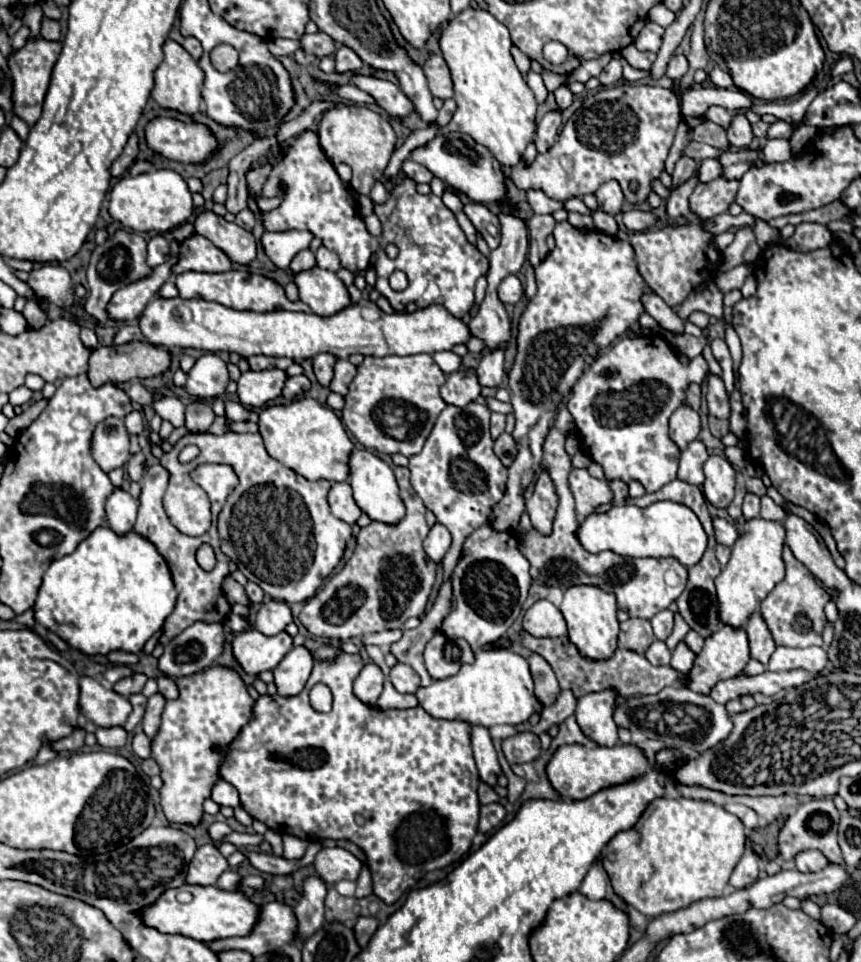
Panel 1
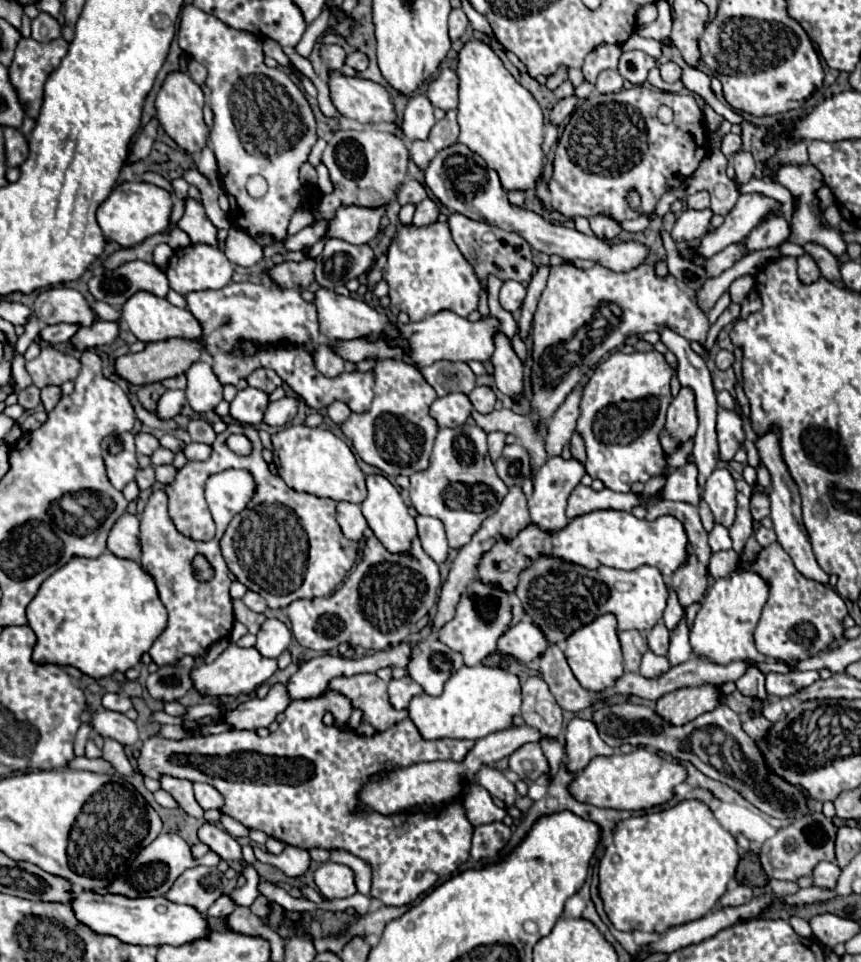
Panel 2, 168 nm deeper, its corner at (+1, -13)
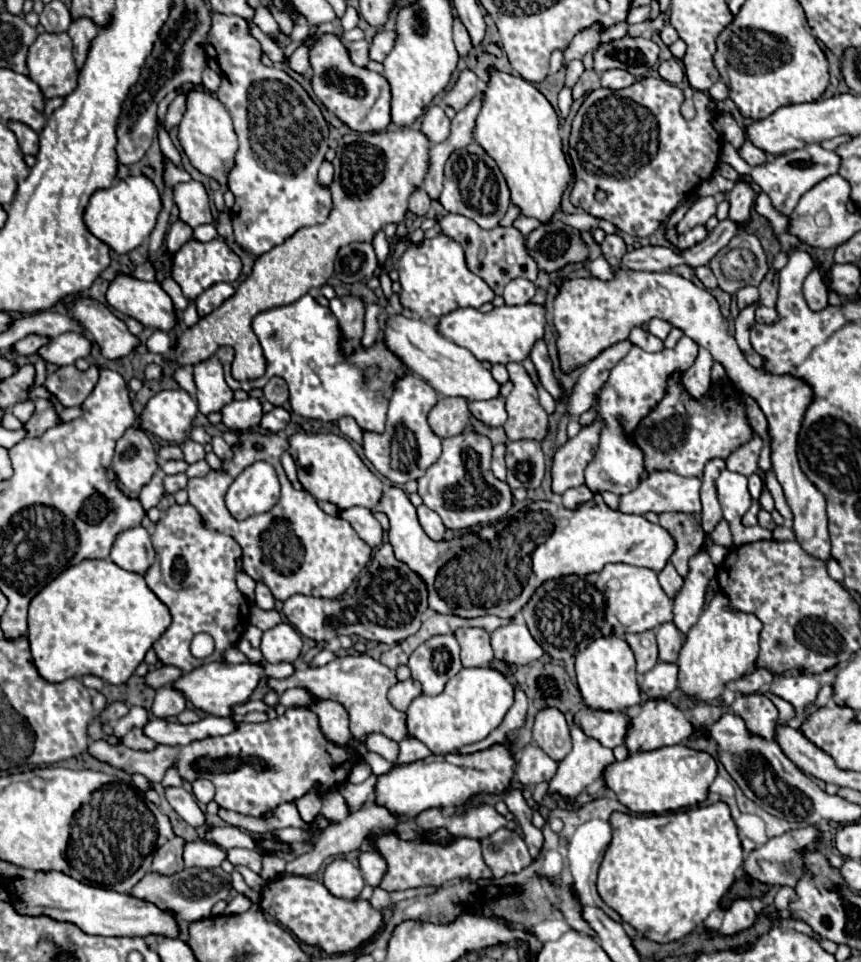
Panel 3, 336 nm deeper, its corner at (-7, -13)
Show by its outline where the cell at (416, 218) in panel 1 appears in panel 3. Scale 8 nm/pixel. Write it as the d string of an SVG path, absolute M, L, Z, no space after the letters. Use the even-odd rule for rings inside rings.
M445 234L425 238L421 244L409 244L405 254L397 262L397 272L401 282L401 304L403 308L413 310L421 320L441 318L465 306L481 308L495 298L493 290L489 290L489 286L485 286L485 282L467 268L461 244Z

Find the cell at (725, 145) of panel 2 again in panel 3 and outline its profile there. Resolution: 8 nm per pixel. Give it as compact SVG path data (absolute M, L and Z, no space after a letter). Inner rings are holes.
M749 140L743 142L743 146L739 148L739 156L749 164L749 166L759 166L759 164L765 164L767 156L763 150L759 150L757 146L753 146Z

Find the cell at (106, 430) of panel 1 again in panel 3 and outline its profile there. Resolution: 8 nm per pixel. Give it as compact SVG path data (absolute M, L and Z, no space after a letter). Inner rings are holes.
M129 428L115 446L113 468L127 490L139 492L157 470L157 456L151 440L141 428Z

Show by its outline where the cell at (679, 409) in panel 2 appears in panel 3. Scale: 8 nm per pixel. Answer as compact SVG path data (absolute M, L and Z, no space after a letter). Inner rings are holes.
M699 348L699 356L695 360L695 364L681 374L683 380L683 390L693 398L693 400L701 400L703 396L707 396L709 388L711 388L711 366L713 366L713 356L705 350Z

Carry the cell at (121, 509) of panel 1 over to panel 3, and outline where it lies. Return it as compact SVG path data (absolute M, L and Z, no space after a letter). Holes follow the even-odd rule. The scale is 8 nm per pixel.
M143 526L123 530L111 548L111 560L129 572L145 574L145 570L153 564L153 558L155 550L151 546L149 532Z

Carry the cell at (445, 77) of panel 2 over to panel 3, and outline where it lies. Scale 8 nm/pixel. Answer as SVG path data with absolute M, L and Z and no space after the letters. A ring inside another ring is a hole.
M463 70L459 74L455 86L443 96L443 102L447 106L451 106L453 110L461 110L473 100L477 90L479 90L479 78L471 70Z

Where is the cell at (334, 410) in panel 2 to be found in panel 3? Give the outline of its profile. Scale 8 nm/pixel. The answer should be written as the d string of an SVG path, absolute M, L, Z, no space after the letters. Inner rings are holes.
M351 416L341 418L337 424L339 424L339 430L341 430L343 436L347 436L349 440L355 440L355 442L361 444L361 434L363 434L363 430L359 428L359 424L357 424Z

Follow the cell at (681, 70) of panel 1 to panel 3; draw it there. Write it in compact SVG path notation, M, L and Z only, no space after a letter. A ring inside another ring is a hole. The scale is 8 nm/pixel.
M669 60L669 62L661 62L659 64L659 74L663 80L671 82L671 84L679 84L685 78L685 72L681 68L681 64L677 60Z

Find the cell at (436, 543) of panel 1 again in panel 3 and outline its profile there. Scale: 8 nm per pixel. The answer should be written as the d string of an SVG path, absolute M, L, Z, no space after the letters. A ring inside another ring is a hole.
M421 504L417 508L417 516L419 516L419 522L421 522L423 530L427 532L427 536L431 540L437 540L439 542L439 540L445 538L445 526L443 526L441 518L433 510L429 510L425 504Z

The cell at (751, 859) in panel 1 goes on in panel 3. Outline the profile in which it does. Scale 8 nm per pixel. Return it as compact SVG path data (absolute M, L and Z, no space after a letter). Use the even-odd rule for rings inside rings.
M737 898L727 908L719 932L727 934L727 936L737 934L737 932L747 930L749 926L753 926L755 918L757 918L757 914L755 914L755 910L751 906L751 900L749 898Z

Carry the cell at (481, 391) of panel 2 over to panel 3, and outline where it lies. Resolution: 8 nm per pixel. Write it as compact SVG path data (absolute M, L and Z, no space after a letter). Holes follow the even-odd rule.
M491 398L491 400L475 400L469 404L471 414L485 422L487 426L503 426L507 420L505 404L501 398Z

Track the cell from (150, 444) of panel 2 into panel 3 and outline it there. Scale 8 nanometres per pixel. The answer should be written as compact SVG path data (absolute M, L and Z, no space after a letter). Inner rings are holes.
M167 444L167 446L161 446L157 456L161 460L173 460L173 458L183 458L183 452L179 448L179 444Z

